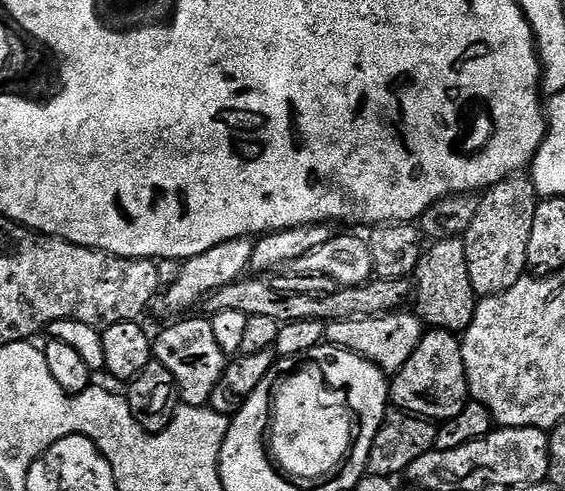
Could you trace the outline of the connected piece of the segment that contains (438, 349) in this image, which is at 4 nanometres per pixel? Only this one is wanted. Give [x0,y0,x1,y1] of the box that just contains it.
[389,329,469,424]

